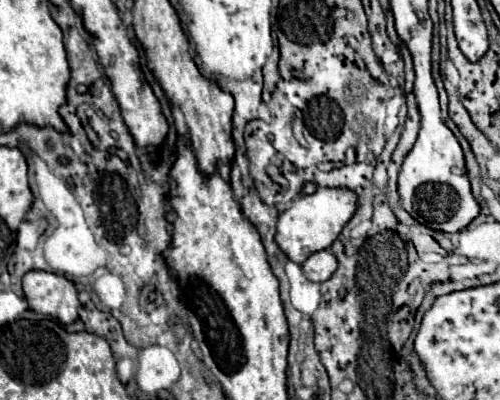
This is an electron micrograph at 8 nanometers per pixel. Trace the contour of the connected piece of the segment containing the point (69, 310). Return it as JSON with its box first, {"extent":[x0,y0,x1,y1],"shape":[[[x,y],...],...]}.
{"extent":[23,271,79,325],"shape":[[[29,271],[23,277],[23,291],[29,307],[37,313],[51,315],[69,325],[79,317],[77,287],[65,275],[47,271]]]}

